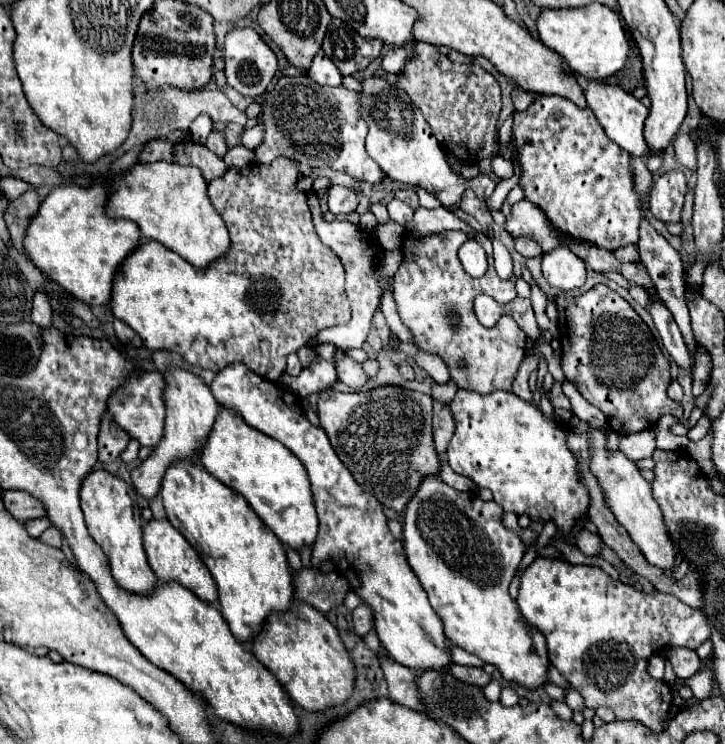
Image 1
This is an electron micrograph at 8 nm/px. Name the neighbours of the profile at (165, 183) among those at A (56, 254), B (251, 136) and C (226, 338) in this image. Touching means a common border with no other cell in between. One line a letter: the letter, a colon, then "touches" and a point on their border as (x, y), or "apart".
A: touches (121, 217)
B: apart
C: touches (183, 256)

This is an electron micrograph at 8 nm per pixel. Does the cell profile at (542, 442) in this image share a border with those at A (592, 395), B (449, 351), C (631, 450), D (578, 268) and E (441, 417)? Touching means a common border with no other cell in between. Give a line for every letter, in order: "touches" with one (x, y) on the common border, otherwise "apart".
A: apart
B: touches (484, 394)
C: apart
D: apart
E: touches (454, 429)

